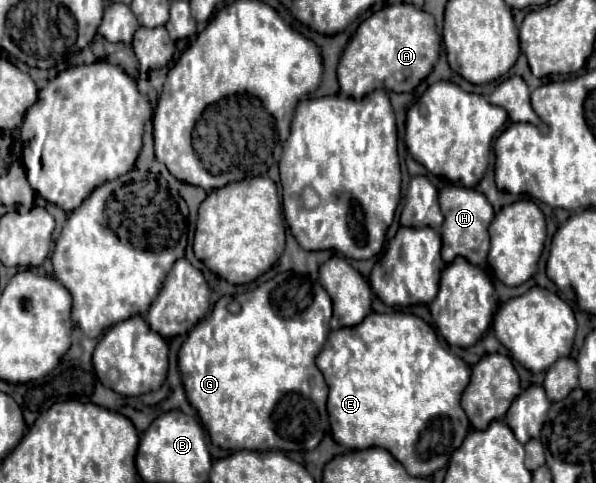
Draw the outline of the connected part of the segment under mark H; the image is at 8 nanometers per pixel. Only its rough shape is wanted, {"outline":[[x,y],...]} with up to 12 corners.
{"outline":[[476,189],[440,191],[442,259],[484,265],[494,209]]}

